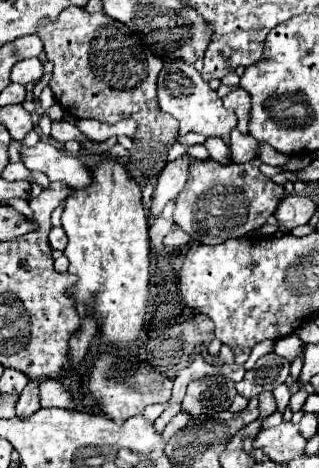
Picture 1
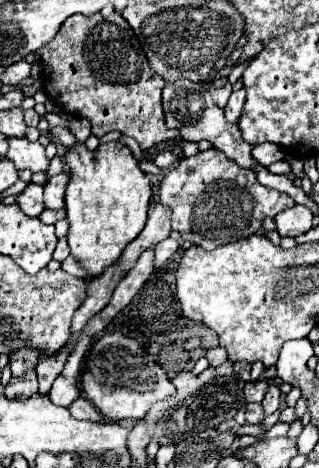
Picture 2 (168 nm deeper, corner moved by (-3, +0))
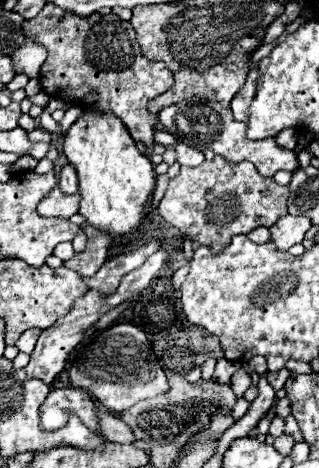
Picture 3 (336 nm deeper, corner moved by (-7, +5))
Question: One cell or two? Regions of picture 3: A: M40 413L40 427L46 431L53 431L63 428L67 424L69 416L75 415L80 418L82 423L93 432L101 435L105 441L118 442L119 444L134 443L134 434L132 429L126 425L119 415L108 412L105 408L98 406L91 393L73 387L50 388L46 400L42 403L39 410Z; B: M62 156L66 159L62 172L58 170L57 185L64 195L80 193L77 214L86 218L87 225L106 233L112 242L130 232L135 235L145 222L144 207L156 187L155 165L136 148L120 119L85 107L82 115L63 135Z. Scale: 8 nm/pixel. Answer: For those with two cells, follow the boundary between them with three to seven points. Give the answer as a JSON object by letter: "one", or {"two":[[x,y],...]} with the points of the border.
{"A":{"two":[[97,405],[94,409],[94,414],[101,434]]},"B":{"two":[[65,162],[68,162],[76,172],[78,192]]}}

